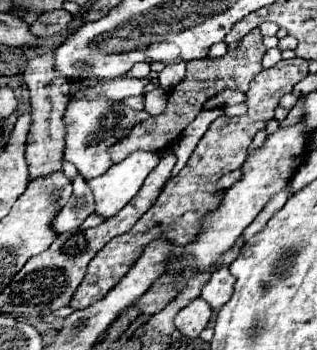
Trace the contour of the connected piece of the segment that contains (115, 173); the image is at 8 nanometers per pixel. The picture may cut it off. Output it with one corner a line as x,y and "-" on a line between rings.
133,153
121,163
115,163
107,173
89,179
89,187
95,197
95,215
109,219
119,209
123,209
133,195
137,195
137,189
141,187
141,181
155,169
159,163
159,157
155,153

